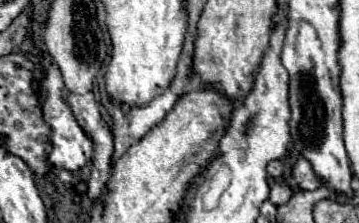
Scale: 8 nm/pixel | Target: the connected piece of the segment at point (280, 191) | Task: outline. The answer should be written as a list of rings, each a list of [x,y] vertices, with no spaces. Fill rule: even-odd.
[[[277,182],[277,184],[271,188],[269,200],[271,200],[275,206],[281,206],[281,204],[285,204],[285,202],[287,202],[291,196],[293,196],[293,190],[289,190],[285,184]]]

